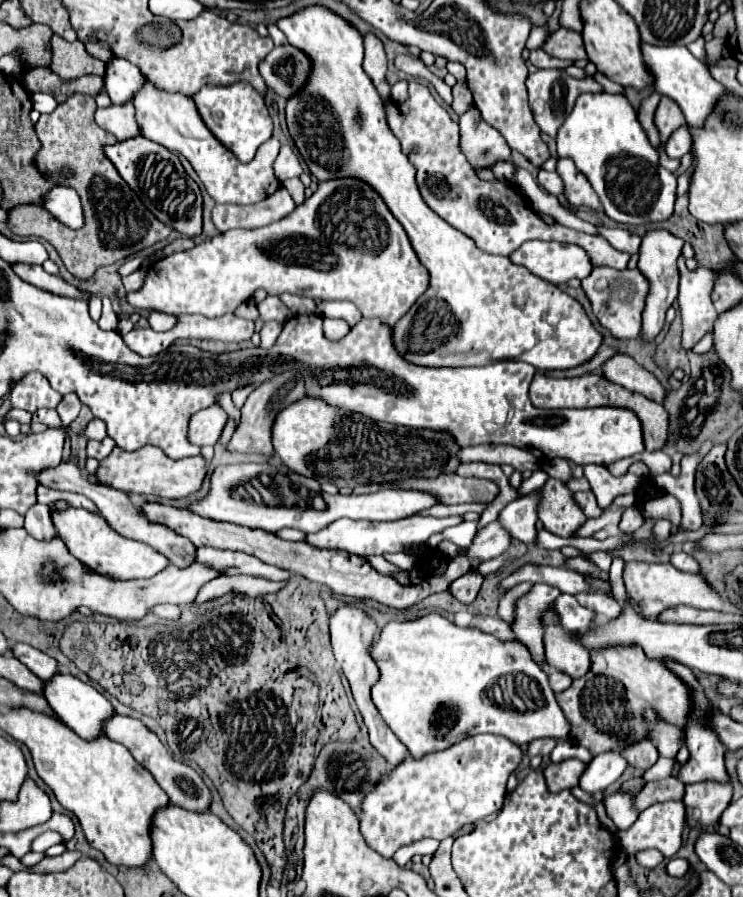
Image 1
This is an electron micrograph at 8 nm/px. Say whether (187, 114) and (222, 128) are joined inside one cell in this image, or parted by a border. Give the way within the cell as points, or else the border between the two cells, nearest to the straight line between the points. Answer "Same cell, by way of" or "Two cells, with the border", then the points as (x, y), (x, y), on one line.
Two cells, with the border (192, 97), (195, 101), (197, 112), (199, 112), (199, 116), (201, 116), (205, 126), (243, 164), (251, 162), (259, 146), (272, 137)

